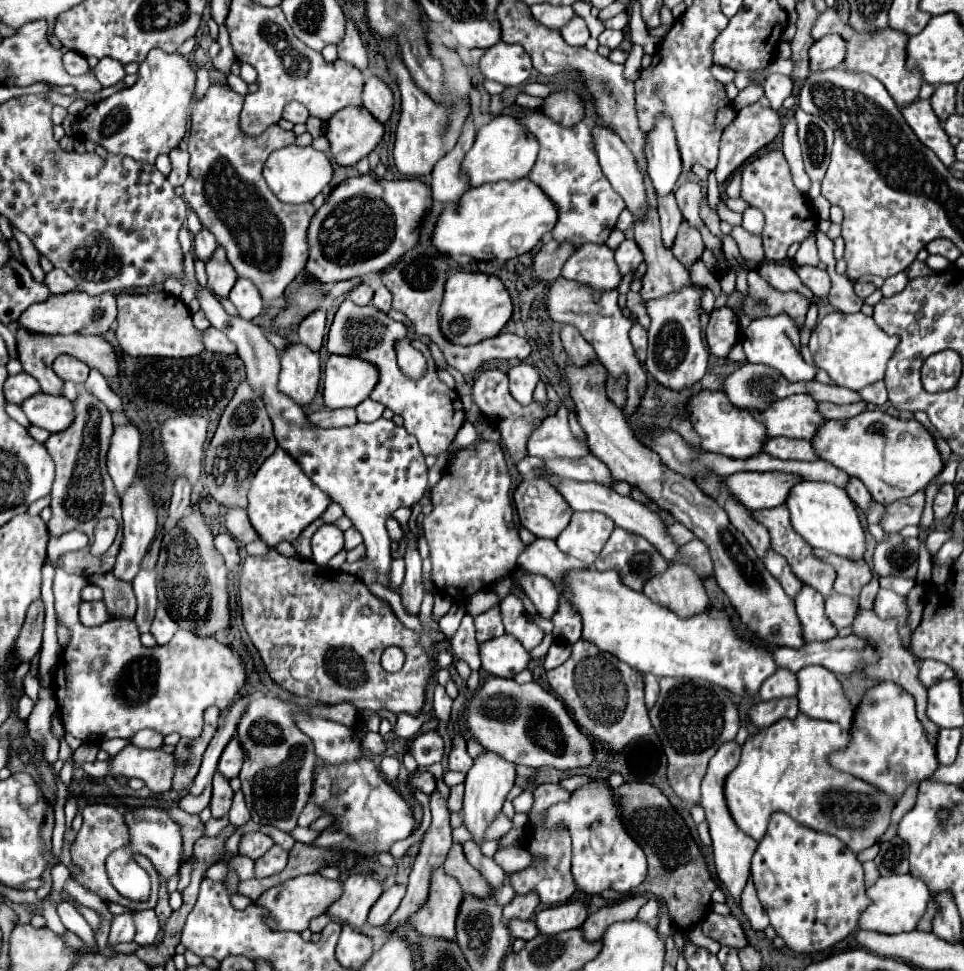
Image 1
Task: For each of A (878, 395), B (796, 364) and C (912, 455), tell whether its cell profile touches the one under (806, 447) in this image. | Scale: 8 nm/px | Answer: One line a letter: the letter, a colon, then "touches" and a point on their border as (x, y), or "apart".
A: apart
B: apart
C: touches (815, 450)

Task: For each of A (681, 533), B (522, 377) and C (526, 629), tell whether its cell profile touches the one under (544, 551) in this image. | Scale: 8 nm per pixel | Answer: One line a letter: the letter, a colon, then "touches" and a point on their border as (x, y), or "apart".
A: apart
B: apart
C: apart

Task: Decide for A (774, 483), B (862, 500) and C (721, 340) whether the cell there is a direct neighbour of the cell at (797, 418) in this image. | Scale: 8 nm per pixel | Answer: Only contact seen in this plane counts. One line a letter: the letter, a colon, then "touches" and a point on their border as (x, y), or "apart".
A: apart
B: apart
C: apart

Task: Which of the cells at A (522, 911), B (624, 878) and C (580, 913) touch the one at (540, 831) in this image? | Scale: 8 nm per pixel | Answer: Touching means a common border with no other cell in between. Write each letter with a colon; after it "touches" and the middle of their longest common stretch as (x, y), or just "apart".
A: touches (530, 893)
B: touches (569, 834)
C: touches (558, 904)

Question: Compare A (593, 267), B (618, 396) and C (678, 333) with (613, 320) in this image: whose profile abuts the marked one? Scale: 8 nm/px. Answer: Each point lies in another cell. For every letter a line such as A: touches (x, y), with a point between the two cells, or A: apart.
A: touches (587, 284)
B: touches (627, 385)
C: touches (644, 369)

